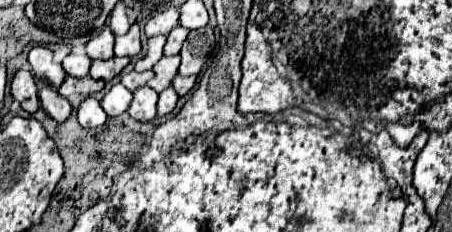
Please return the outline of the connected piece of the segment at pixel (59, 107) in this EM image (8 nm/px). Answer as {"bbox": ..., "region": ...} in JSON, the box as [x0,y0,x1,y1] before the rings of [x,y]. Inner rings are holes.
{"bbox":[37,82,73,122],"region":[[[37,82],[39,86],[41,86],[41,90],[39,90],[39,100],[41,100],[41,106],[43,106],[43,110],[55,120],[55,122],[65,122],[69,116],[71,116],[71,112],[73,112],[73,108],[71,108],[71,104],[69,104],[69,100],[67,98],[61,98],[55,90],[51,90],[47,84],[43,84],[43,82]]]}

